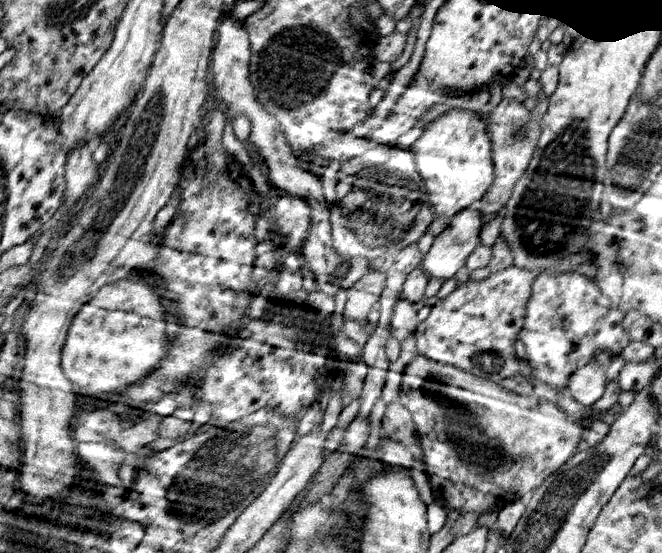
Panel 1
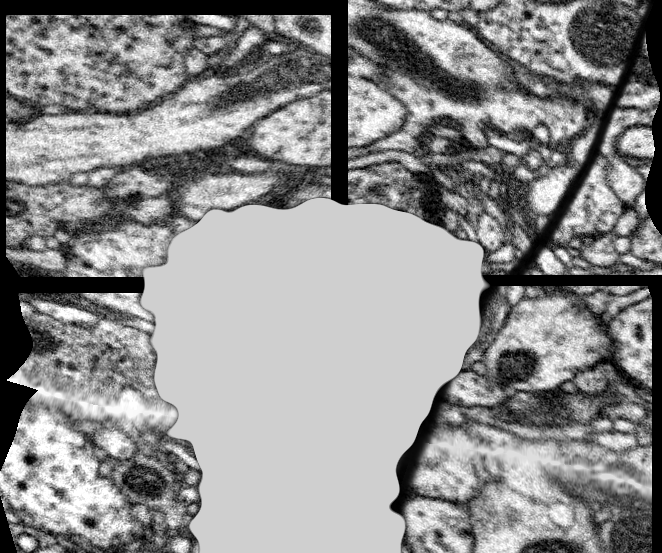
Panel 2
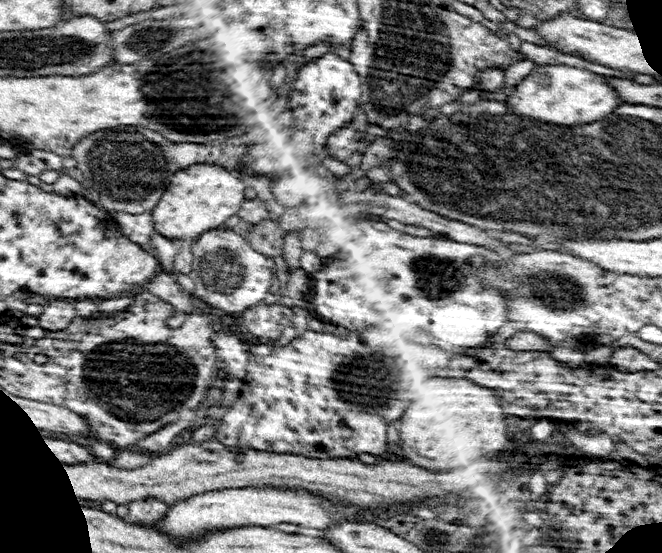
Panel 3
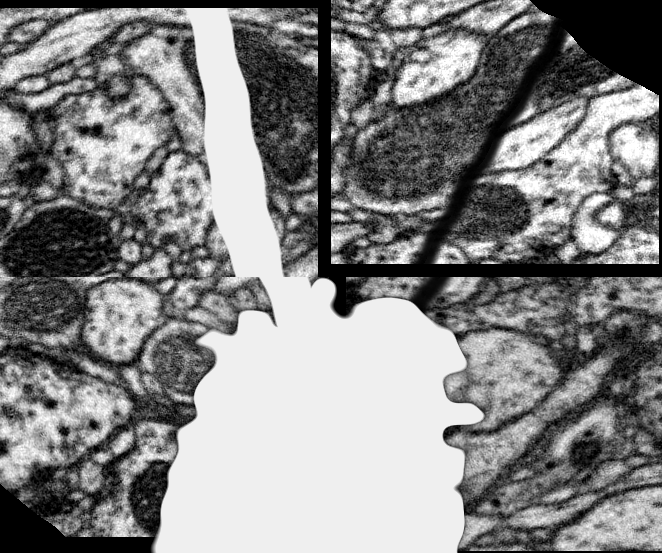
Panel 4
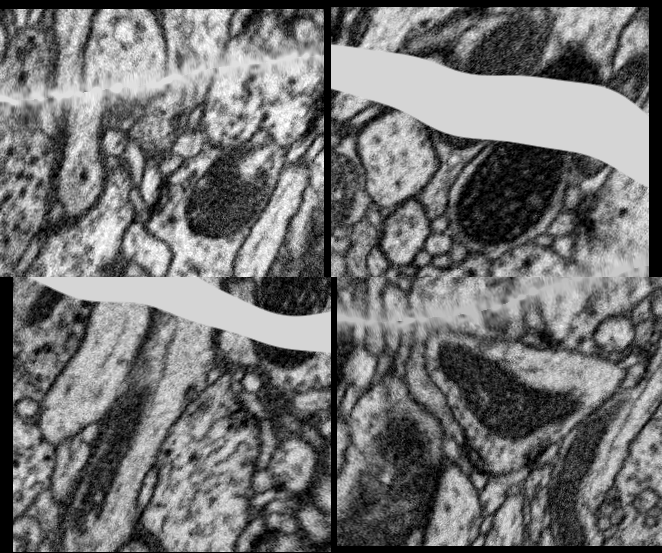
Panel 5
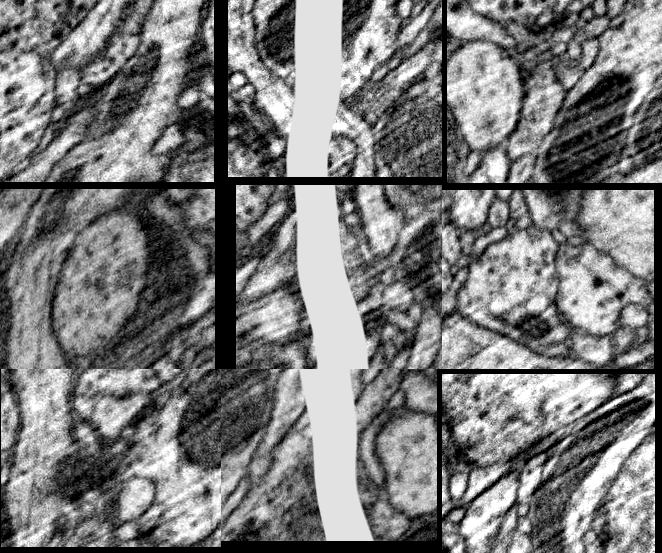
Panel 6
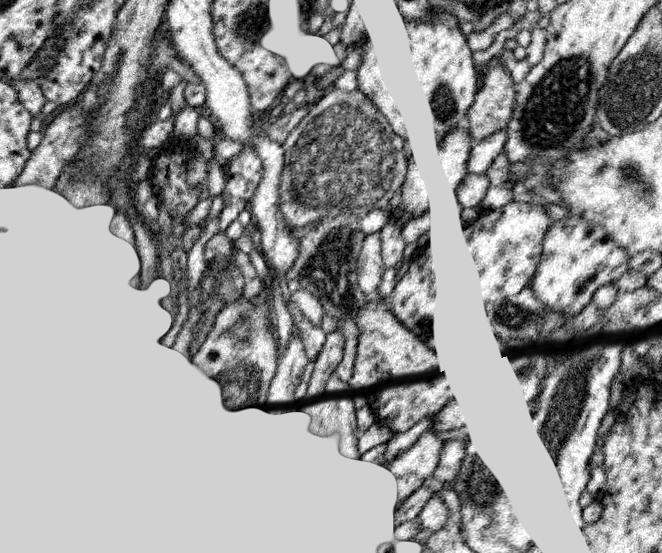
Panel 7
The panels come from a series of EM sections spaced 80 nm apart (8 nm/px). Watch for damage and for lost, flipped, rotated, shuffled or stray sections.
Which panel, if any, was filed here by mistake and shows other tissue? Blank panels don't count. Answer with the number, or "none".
none

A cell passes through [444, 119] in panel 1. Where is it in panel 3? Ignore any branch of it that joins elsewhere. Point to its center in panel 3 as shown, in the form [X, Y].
[198, 196]

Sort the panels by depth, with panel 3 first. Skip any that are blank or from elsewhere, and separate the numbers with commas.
3, 4, 5, 1, 6, 7, 2

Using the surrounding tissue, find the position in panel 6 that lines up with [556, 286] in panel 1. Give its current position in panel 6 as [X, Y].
[575, 252]

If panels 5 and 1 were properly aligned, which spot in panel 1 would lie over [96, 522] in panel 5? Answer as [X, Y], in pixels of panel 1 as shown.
[87, 260]

